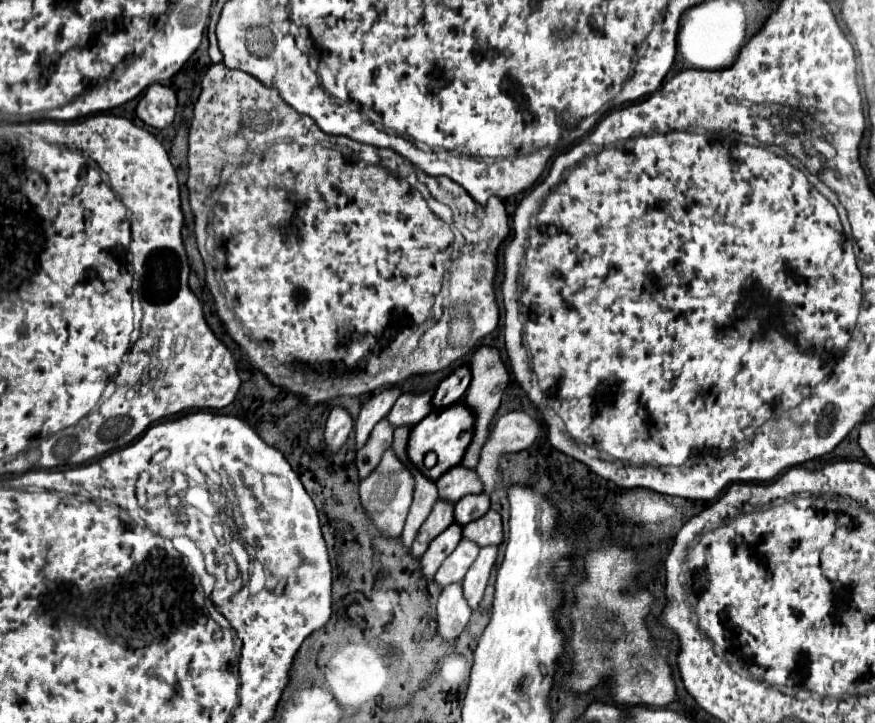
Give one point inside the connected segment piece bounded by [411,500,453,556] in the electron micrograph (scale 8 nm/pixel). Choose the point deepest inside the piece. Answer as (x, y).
(441, 517)

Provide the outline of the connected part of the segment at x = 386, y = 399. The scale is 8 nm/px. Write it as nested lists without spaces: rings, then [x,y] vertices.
[[[383,390],[381,394],[377,394],[375,398],[371,398],[369,402],[363,404],[357,420],[355,420],[355,448],[363,448],[371,430],[375,428],[375,424],[379,420],[383,420],[387,416],[387,412],[391,410],[391,406],[395,404],[395,400],[399,398],[399,390]]]

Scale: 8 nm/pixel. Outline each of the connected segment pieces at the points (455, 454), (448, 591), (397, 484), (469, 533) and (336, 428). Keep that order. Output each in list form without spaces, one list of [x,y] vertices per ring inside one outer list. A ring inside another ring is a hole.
[[[455,402],[453,406],[449,408],[439,408],[439,410],[433,410],[427,418],[423,418],[417,426],[411,428],[411,434],[409,434],[409,442],[407,442],[407,456],[411,460],[411,464],[417,466],[417,470],[427,476],[429,480],[437,480],[441,474],[445,474],[449,468],[457,466],[473,438],[473,414],[471,410],[459,402]],[[427,452],[435,452],[437,454],[437,464],[427,470],[423,466],[423,458]]]
[[[461,584],[447,586],[437,600],[437,636],[445,642],[453,642],[465,630],[471,616],[471,608],[463,598]]]
[[[391,448],[383,454],[383,460],[375,468],[375,472],[371,472],[369,478],[361,480],[359,498],[361,498],[363,510],[367,512],[369,522],[375,526],[377,532],[383,532],[383,536],[399,536],[401,534],[405,516],[407,516],[411,500],[413,500],[413,476],[397,460],[397,456],[393,454]]]
[[[489,510],[485,516],[463,526],[463,538],[483,546],[499,546],[503,542],[501,516],[495,510]]]
[[[339,406],[333,408],[325,426],[325,452],[333,456],[347,442],[351,430],[353,430],[353,420],[349,412]]]

